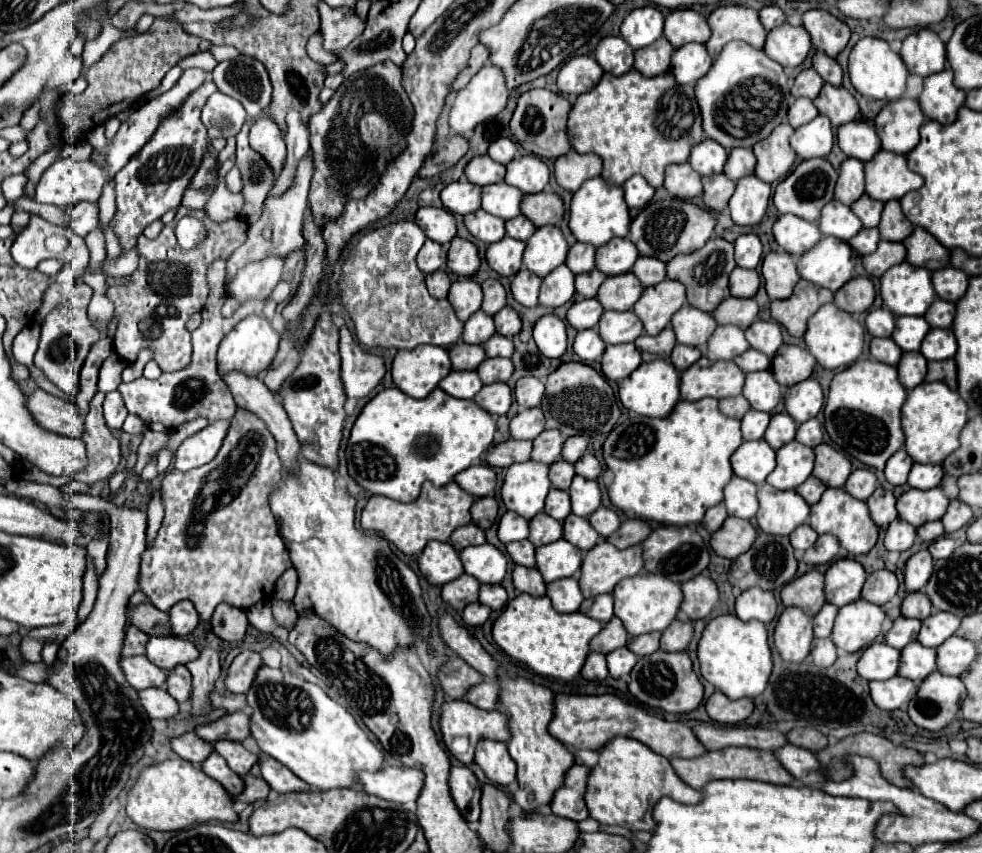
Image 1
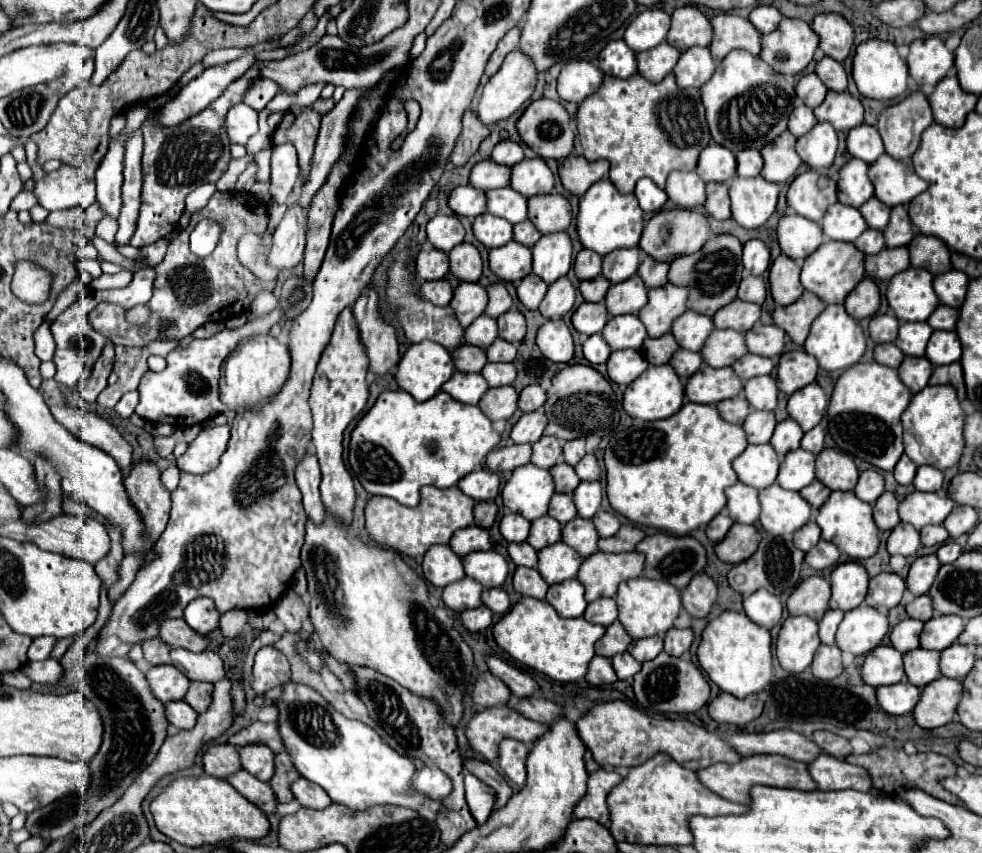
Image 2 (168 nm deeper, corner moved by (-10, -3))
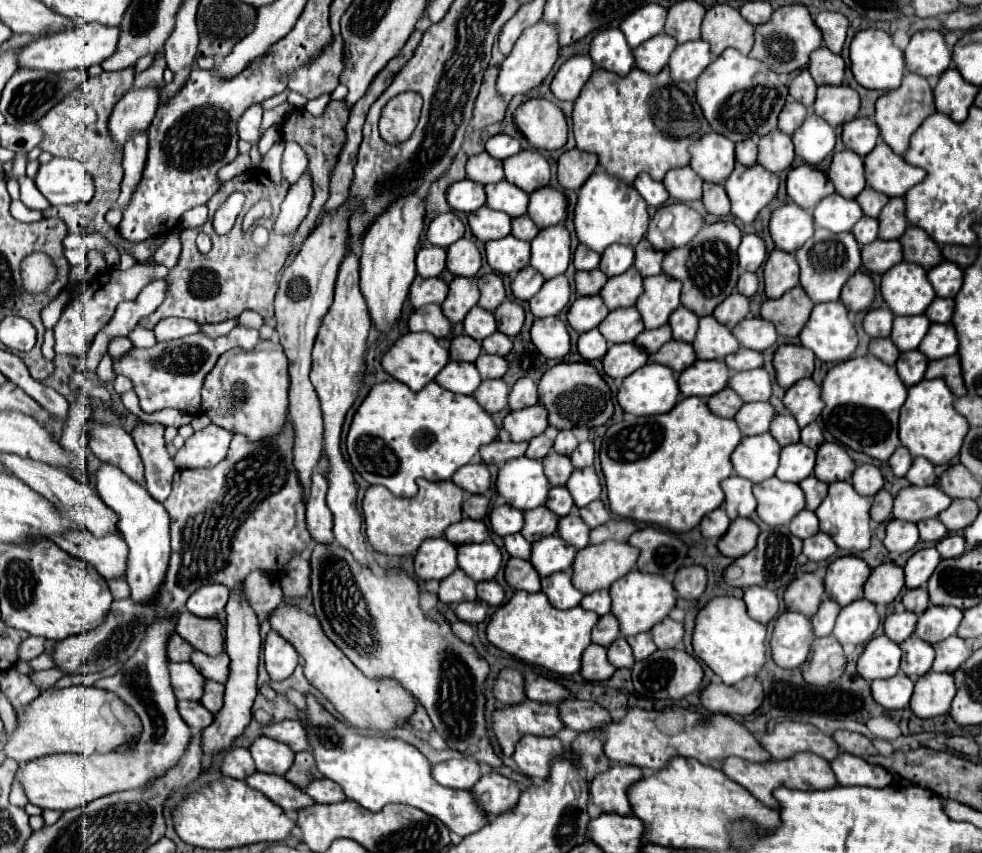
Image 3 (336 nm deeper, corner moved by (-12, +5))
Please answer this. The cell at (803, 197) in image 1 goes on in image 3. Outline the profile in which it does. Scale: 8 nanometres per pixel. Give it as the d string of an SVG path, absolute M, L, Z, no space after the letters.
M809 164L793 168L787 176L787 194L803 210L811 212L819 204L819 200L823 200L827 194L833 192L835 186L827 178L827 174Z

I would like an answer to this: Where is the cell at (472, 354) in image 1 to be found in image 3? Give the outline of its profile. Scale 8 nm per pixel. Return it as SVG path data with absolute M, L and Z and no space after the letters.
M461 334L457 338L451 340L451 358L453 360L463 360L463 362L475 362L481 354L481 342L473 340L471 336L467 334Z

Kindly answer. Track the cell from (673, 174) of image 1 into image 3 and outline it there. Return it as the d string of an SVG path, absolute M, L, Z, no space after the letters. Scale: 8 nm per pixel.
M683 166L683 168L675 168L669 170L663 184L667 186L667 192L679 200L679 202L689 202L689 200L699 200L701 198L701 186L703 186L703 178L699 178L699 174L693 172L691 166Z

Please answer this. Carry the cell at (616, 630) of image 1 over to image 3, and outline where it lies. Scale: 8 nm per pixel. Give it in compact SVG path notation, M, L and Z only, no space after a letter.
M613 614L601 616L601 618L599 618L599 624L597 624L595 630L593 630L593 642L599 644L599 646L609 648L619 636L621 636L621 632L619 632L619 622L617 622L617 618L615 618Z

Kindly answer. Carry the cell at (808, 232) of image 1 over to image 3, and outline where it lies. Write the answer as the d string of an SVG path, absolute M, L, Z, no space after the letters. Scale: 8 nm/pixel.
M783 204L771 214L769 230L777 248L795 254L815 232L813 214L797 204Z

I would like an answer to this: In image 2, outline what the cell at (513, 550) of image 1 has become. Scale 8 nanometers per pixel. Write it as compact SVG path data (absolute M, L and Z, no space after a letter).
M523 542L523 544L509 544L507 552L509 552L509 558L517 566L527 566L527 568L535 568L537 566L537 550L533 546L529 546L527 542Z

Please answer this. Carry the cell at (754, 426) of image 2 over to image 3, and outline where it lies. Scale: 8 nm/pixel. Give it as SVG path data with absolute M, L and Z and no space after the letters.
M751 402L751 404L743 404L743 408L735 416L735 422L739 424L743 436L755 436L769 432L769 424L773 416L775 410L769 402Z

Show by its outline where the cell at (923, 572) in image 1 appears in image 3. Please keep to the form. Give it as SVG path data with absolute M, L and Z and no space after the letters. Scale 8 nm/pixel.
M933 546L917 550L905 564L905 586L907 588L925 586L939 562L941 562L941 556Z

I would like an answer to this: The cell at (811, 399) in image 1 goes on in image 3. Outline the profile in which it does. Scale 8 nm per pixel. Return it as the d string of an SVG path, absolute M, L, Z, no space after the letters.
M803 378L795 386L791 386L785 392L783 404L797 418L797 424L801 428L815 422L825 406L821 400L821 386L815 384L813 378Z

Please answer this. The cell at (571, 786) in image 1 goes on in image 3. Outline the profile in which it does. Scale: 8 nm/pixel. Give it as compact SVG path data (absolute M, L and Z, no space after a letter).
M613 766L607 772L601 772L591 782L591 800L603 812L613 814L629 814L631 806L627 802L627 788L643 776L641 768L637 766Z

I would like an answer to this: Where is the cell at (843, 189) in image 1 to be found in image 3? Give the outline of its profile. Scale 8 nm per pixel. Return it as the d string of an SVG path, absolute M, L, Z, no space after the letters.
M853 150L833 154L833 162L827 176L835 184L835 190L845 198L855 198L867 184L863 172L863 158Z

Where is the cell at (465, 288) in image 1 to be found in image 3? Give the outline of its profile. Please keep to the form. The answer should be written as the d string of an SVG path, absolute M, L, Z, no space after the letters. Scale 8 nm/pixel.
M455 278L451 284L449 284L449 294L445 298L445 302L441 304L443 306L443 312L447 314L447 318L455 324L455 322L463 322L463 318L467 316L467 312L477 306L479 302L479 286L473 278Z

